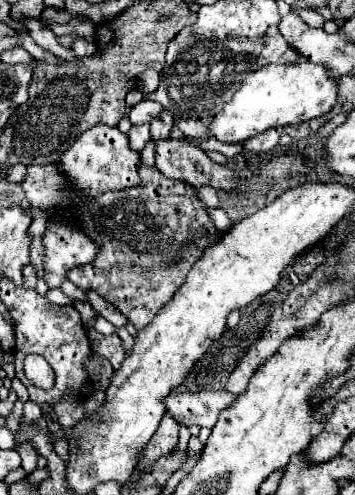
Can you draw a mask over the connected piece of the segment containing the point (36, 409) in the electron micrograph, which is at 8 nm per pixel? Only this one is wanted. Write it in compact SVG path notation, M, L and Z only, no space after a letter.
M28 400L24 404L23 419L25 422L37 422L41 420L42 412L40 407L33 401Z

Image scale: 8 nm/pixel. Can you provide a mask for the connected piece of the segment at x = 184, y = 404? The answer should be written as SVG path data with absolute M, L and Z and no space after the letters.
M211 388L198 392L169 394L163 402L167 414L177 424L183 426L199 426L212 429L222 410L237 400L237 394L227 392L225 388Z

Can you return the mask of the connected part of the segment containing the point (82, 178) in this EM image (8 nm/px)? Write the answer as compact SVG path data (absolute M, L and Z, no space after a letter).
M103 124L83 132L59 160L59 168L69 176L71 184L77 190L81 190L81 196L89 196L89 198L95 198L107 190L121 190L121 188L137 186L139 166L141 166L141 156L129 148L127 134L119 132L117 128L103 126Z

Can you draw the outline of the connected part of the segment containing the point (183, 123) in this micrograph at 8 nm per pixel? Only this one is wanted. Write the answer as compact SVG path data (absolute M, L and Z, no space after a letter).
M177 118L175 120L175 126L181 130L181 132L185 132L185 136L191 136L191 138L207 138L209 136L209 130L207 130L207 126L201 122L201 120L197 120L197 118Z

